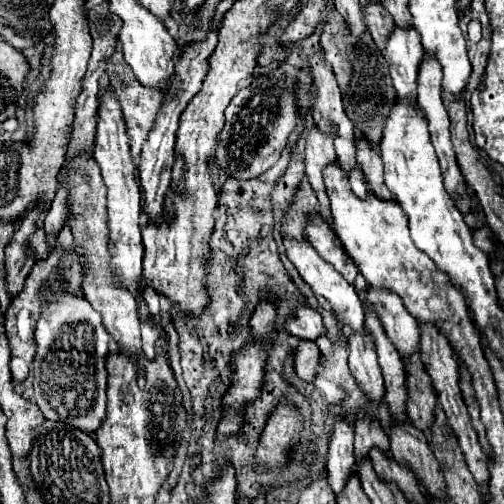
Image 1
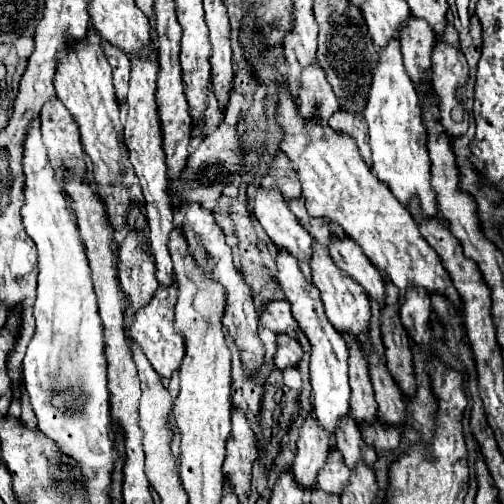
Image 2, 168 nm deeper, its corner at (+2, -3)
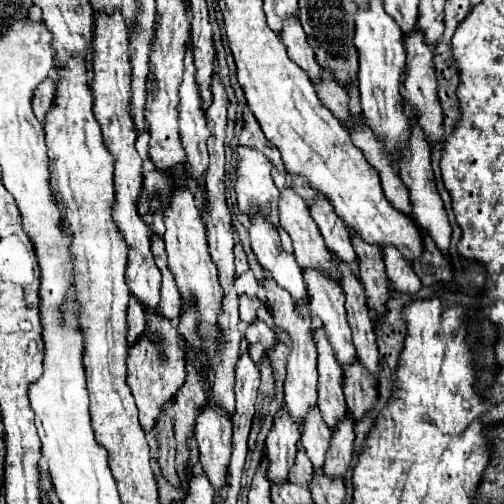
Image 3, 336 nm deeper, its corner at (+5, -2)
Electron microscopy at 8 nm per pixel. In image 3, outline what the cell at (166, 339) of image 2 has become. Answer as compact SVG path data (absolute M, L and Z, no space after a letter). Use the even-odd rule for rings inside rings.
M157 313L157 319L147 321L143 335L137 339L135 345L129 347L129 355L127 355L127 383L137 401L139 423L145 431L153 429L155 419L161 413L163 405L177 393L177 389L185 381L185 361L187 361L187 353L183 349L175 323L171 319L165 319L161 313ZM149 327L157 327L157 331L161 331L163 347L157 347L157 345L153 345L153 339L147 339ZM161 355L165 355L165 361L159 359Z

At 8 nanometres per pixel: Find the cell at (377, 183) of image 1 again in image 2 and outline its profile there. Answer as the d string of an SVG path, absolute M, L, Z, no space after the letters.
M338 110L330 116L328 124L338 130L344 132L348 136L352 136L360 148L362 158L370 164L370 144L368 144L368 126L364 124L364 116L362 114L354 114L354 112L346 112L346 110Z

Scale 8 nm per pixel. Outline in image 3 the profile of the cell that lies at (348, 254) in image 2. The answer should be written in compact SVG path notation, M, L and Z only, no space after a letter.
M319 197L319 201L315 201L309 207L309 211L311 211L311 217L315 219L315 223L325 239L325 245L331 249L331 253L337 255L343 263L357 261L357 253L353 251L351 235L349 235L345 223L333 211L331 203L325 201L323 197Z

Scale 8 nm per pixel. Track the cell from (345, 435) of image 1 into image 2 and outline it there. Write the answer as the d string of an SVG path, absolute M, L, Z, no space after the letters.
M282 246L278 248L276 256L276 280L284 290L284 298L292 304L292 316L298 324L298 328L304 332L304 336L310 342L310 384L312 384L312 396L314 396L314 414L328 428L334 436L334 430L338 428L340 416L348 414L350 410L350 386L348 386L348 350L336 328L330 324L330 320L324 314L324 304L320 300L320 292L312 282L308 282L296 262L296 258Z

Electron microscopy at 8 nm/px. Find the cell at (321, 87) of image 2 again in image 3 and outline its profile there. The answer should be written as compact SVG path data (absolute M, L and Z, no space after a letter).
M289 19L283 27L283 33L281 33L281 39L287 47L287 55L303 69L307 71L307 75L313 79L317 79L317 75L321 75L321 67L317 65L315 61L315 55L313 55L313 49L309 47L307 43L307 37L305 37L305 31L301 27L301 23L297 19Z

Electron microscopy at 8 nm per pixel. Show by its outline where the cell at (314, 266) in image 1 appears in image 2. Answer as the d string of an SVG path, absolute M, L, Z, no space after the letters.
M276 184L268 190L262 186L258 188L254 196L254 218L274 244L288 248L298 262L310 262L312 236L302 228L296 216L292 216Z

